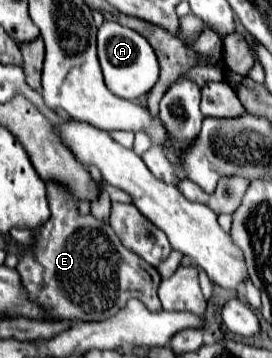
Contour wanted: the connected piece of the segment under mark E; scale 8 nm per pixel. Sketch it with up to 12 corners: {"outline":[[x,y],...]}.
{"outline":[[47,183],[51,217],[17,265],[49,317],[107,319],[161,277]]}

